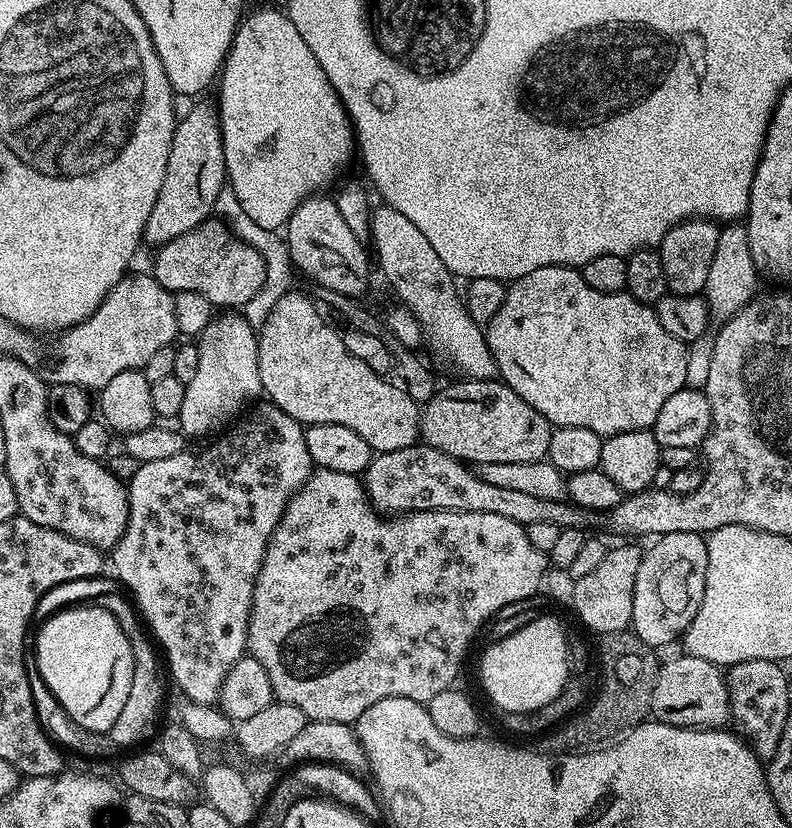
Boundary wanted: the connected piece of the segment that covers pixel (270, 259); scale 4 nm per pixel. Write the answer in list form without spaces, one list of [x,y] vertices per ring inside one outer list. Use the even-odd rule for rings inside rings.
[[[225,182],[218,196],[215,199],[215,206],[213,208],[215,215],[222,216],[229,224],[233,236],[237,241],[245,242],[251,248],[257,248],[264,258],[264,265],[266,266],[266,278],[263,279],[262,289],[254,294],[250,301],[242,306],[242,315],[249,325],[255,329],[259,329],[265,324],[267,318],[274,310],[274,306],[278,304],[279,298],[285,296],[288,291],[293,289],[294,284],[294,265],[292,263],[292,256],[289,254],[287,241],[277,229],[270,229],[258,226],[252,219],[250,214],[246,213],[241,202],[238,201],[238,196],[234,192],[232,184]]]

